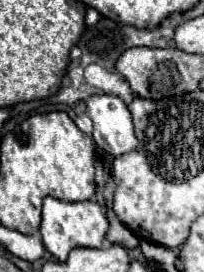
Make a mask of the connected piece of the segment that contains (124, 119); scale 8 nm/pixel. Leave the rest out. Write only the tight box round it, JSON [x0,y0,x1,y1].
[87,95,137,157]

